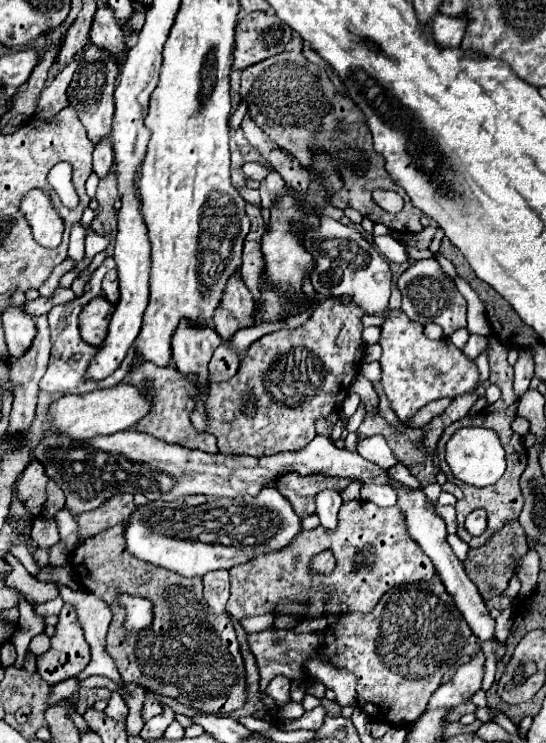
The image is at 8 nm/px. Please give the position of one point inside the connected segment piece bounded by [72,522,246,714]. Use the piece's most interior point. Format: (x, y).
(191, 654)

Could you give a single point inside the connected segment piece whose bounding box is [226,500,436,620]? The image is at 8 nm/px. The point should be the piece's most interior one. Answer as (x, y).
(374, 553)

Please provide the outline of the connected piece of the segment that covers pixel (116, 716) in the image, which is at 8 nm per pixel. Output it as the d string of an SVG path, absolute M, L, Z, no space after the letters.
M113 691L104 713L117 722L125 722L129 709L123 697L118 692Z

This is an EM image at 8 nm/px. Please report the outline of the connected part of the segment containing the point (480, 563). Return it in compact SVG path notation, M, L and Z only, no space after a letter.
M508 520L508 524L504 524L504 528L500 532L492 534L492 540L488 540L488 544L468 550L468 556L464 560L464 570L466 570L468 578L476 584L484 602L488 602L494 596L500 596L506 590L510 578L514 576L514 566L516 566L514 558L522 556L526 552L528 552L526 536L524 536L524 530L518 520Z

